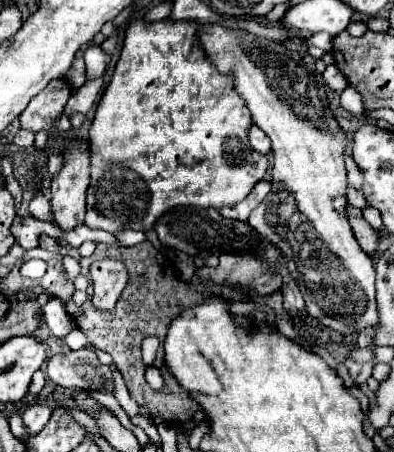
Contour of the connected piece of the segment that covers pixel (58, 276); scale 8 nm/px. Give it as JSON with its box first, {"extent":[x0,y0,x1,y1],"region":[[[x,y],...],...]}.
{"extent":[22,248,75,306],"region":[[[35,248],[35,250],[25,252],[22,262],[33,258],[40,258],[47,262],[45,275],[38,279],[39,285],[47,290],[50,295],[59,296],[61,302],[67,306],[67,302],[71,300],[71,296],[75,292],[75,286],[73,286],[73,280],[69,280],[65,268],[63,268],[63,256]]]}

